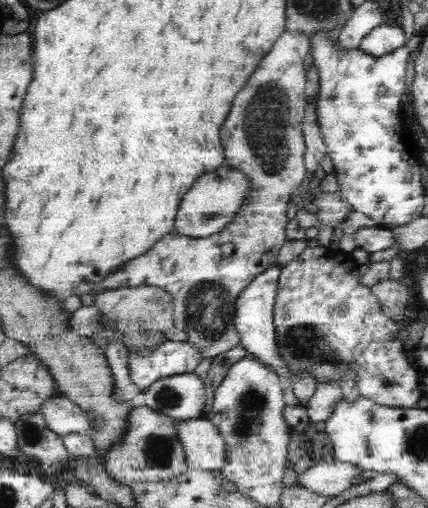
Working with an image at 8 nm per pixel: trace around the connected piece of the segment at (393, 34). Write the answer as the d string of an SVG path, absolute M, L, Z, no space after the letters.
M379 24L361 40L358 49L365 55L379 57L404 45L405 33L401 27Z

